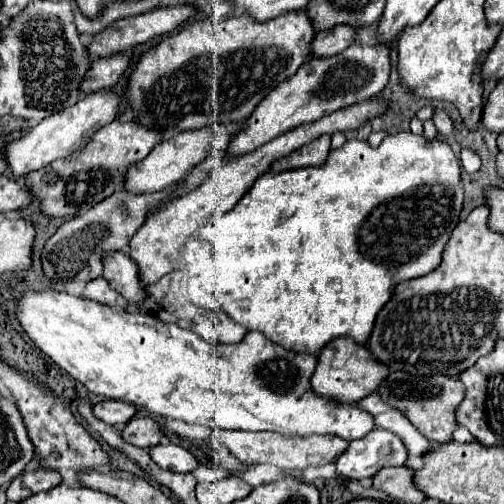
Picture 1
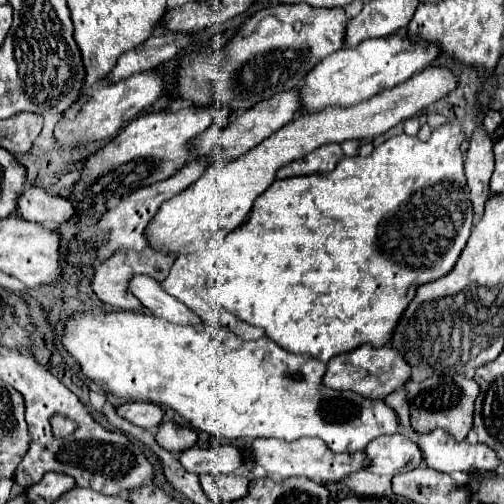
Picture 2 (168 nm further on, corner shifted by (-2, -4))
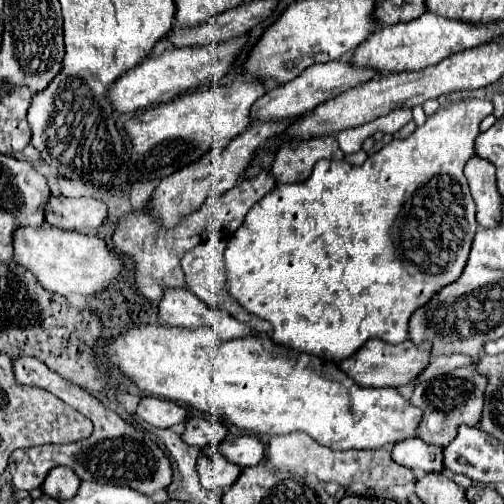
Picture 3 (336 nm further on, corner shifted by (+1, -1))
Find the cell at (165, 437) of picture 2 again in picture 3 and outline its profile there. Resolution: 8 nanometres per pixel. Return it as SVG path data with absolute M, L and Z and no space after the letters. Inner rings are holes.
M192 417L186 421L186 431L182 433L182 439L196 447L208 447L218 445L226 437L226 433L226 425L218 420L208 421L202 417Z

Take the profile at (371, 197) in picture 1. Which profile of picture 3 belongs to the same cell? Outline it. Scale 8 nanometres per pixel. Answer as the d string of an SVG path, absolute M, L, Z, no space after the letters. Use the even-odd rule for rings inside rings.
M462 99L462 101L458 101L458 103L452 103L452 105L446 107L446 109L438 109L434 115L430 115L430 117L426 119L426 123L424 123L422 127L416 127L416 131L414 131L410 137L406 137L406 139L394 139L392 143L388 143L386 147L382 147L376 155L368 157L368 159L366 159L362 165L358 165L358 167L356 167L356 165L348 165L346 161L318 161L316 167L314 167L314 171L312 171L312 175L310 175L310 179L306 179L304 183L298 183L298 185L276 185L276 187L272 189L272 193L264 195L264 199L260 199L260 203L256 203L256 205L252 207L252 211L246 215L244 223L242 223L240 229L234 233L234 237L230 239L230 243L229 239L224 236L218 236L217 234L211 234L212 236L206 239L206 241L210 239L224 239L224 241L226 241L226 253L224 253L224 257L226 257L226 273L228 273L228 291L230 291L230 295L232 295L246 311L250 311L250 313L258 315L260 319L266 319L266 321L272 323L272 327L274 327L272 341L274 341L276 345L284 345L284 347L290 347L290 349L298 349L298 351L304 351L304 353L312 353L312 355L316 355L316 357L322 357L322 359L334 361L334 363L344 361L344 359L348 359L350 355L354 355L370 337L380 337L382 341L388 341L388 343L402 343L402 341L406 341L406 339L408 339L408 321L410 321L412 313L414 313L418 307L424 307L434 295L440 293L440 289L444 289L446 285L458 281L460 275L462 275L462 271L464 271L464 267L466 267L468 253L470 253L470 247L472 247L472 241L474 241L478 223L476 223L476 217L474 217L474 215L476 215L476 211L474 211L474 199L472 199L472 195L470 195L470 189L468 189L468 183L466 183L466 177L464 177L464 165L476 155L476 151L474 151L474 141L476 141L476 137L480 135L480 123L482 123L482 119L488 117L490 113L492 113L492 103L490 103L490 101L486 101L486 99Z

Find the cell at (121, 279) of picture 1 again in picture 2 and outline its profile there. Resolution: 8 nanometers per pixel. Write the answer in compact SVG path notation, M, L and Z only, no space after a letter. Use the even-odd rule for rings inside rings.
M145 274L133 276L129 280L129 292L135 294L135 298L145 308L149 308L151 314L157 318L163 318L173 324L199 324L201 322L177 298L171 298L167 292L163 292L159 282L153 280L151 276L145 276Z

